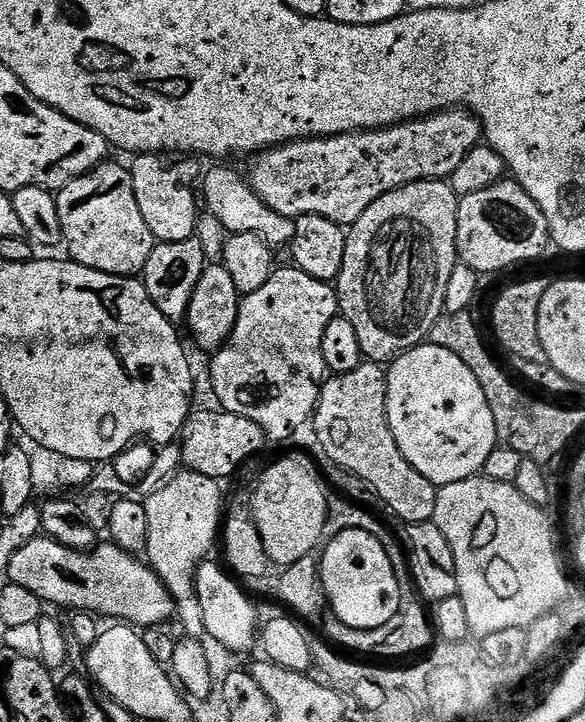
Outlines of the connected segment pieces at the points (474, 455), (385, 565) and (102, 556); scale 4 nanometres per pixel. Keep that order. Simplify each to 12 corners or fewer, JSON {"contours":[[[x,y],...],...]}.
{"contours":[[[458,354],[387,365],[402,458],[437,486],[481,475],[498,441]],[[346,529],[319,557],[331,615],[370,631],[398,613],[382,543]],[[47,538],[7,579],[43,603],[158,626],[174,601],[120,547]]]}

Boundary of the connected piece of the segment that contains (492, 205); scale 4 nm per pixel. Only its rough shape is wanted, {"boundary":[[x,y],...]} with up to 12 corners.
{"boundary":[[505,178],[460,200],[456,254],[475,272],[536,260],[548,223]]}

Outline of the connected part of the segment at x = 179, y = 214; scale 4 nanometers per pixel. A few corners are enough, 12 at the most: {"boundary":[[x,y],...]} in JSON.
{"boundary":[[140,154],[134,198],[162,244],[197,235],[197,161]]}

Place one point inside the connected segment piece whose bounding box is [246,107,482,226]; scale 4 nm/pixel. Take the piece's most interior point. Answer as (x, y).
(336, 177)

